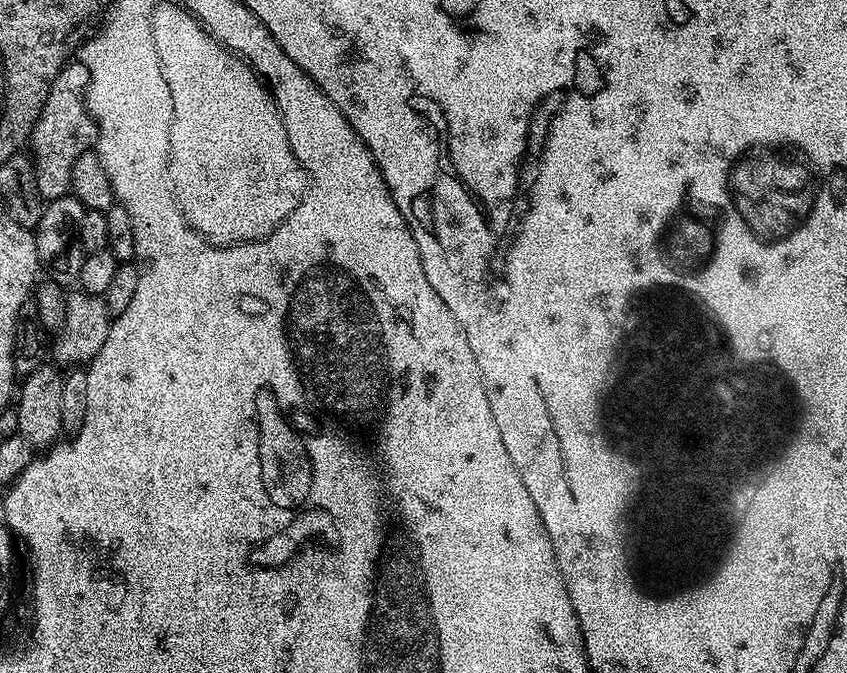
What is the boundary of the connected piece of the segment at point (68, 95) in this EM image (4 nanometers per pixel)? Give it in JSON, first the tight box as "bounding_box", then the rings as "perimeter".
{"bounding_box":[30,62,98,201],"perimeter":[[[69,62],[54,78],[50,94],[42,106],[42,114],[36,119],[30,137],[30,155],[36,170],[36,188],[41,201],[57,200],[69,195],[72,186],[74,162],[93,147],[98,135],[96,122],[88,111],[88,84],[90,74],[79,62]]]}

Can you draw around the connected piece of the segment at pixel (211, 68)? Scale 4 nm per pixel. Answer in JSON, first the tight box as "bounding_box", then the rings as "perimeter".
{"bounding_box":[152,2,310,246],"perimeter":[[[161,2],[152,11],[152,41],[154,42],[154,50],[158,54],[158,66],[162,70],[162,78],[166,78],[170,101],[168,186],[172,189],[172,196],[182,210],[186,222],[196,233],[204,237],[209,244],[217,246],[249,244],[255,240],[264,240],[298,207],[300,201],[304,199],[306,189],[310,184],[308,173],[300,167],[300,163],[294,158],[294,152],[290,150],[286,126],[282,122],[280,111],[276,109],[275,102],[272,101],[272,93],[268,91],[264,81],[253,72],[252,67],[248,63],[241,60],[239,56],[229,52],[220,41],[215,40],[200,25],[200,21],[187,8],[181,8],[179,3],[172,2],[172,4],[168,4],[168,2]]]}

